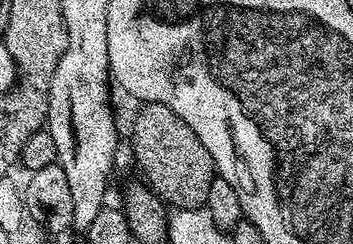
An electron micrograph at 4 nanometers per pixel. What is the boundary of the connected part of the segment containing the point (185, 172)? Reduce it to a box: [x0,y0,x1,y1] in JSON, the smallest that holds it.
[130,104,216,209]

